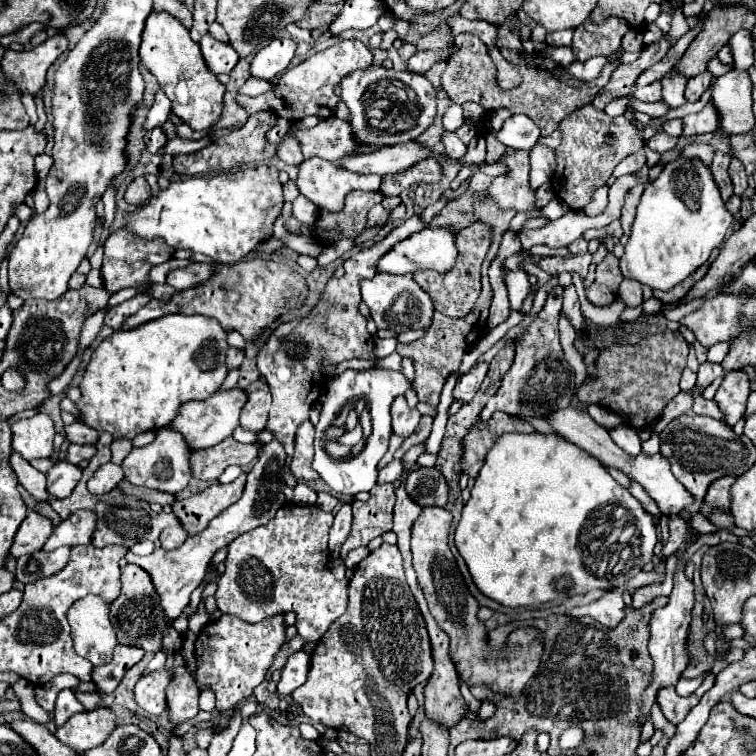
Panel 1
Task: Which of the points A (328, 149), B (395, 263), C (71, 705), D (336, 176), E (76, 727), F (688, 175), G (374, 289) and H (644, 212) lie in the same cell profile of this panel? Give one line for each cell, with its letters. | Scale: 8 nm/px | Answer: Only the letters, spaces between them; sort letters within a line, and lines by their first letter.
A
B
C
D
E
F H
G

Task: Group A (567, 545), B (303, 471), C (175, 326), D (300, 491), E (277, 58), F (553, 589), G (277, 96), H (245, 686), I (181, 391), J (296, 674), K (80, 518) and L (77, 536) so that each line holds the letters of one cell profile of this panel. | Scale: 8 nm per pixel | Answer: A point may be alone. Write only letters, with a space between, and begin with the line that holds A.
A F
B
C I
D
E
G
H
J
K L

